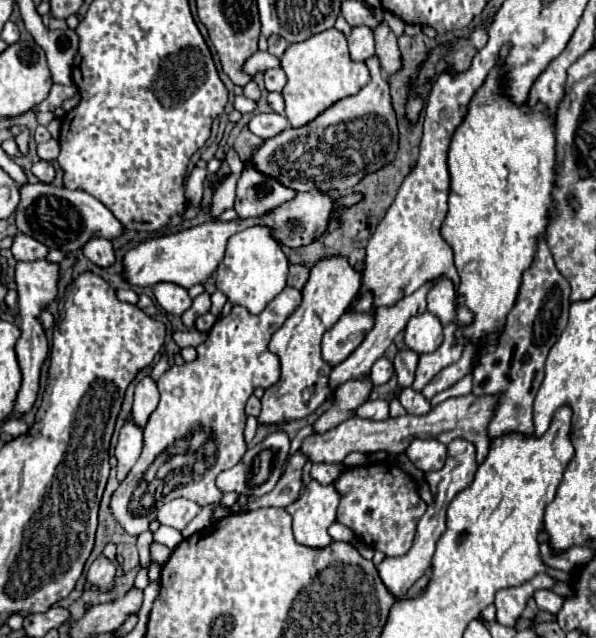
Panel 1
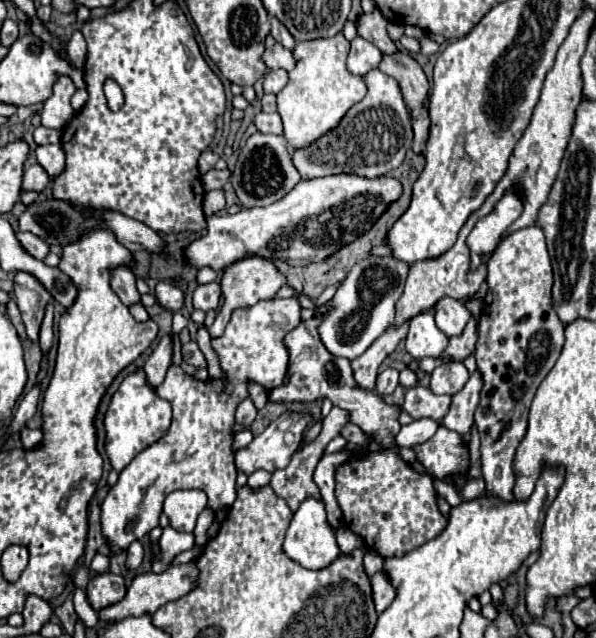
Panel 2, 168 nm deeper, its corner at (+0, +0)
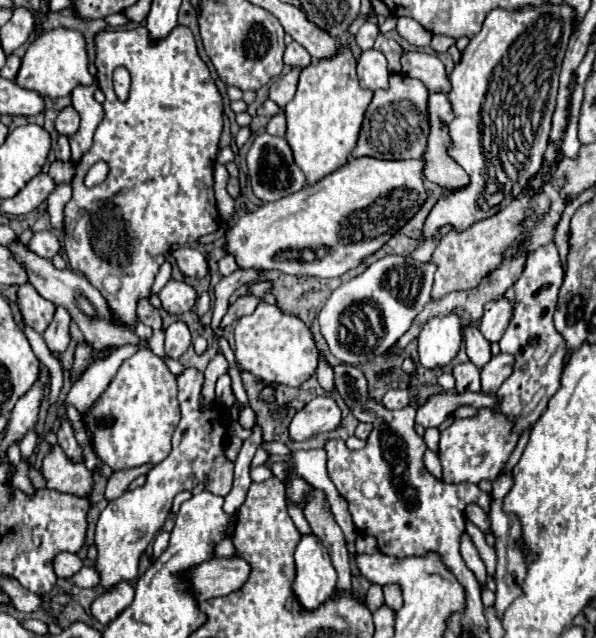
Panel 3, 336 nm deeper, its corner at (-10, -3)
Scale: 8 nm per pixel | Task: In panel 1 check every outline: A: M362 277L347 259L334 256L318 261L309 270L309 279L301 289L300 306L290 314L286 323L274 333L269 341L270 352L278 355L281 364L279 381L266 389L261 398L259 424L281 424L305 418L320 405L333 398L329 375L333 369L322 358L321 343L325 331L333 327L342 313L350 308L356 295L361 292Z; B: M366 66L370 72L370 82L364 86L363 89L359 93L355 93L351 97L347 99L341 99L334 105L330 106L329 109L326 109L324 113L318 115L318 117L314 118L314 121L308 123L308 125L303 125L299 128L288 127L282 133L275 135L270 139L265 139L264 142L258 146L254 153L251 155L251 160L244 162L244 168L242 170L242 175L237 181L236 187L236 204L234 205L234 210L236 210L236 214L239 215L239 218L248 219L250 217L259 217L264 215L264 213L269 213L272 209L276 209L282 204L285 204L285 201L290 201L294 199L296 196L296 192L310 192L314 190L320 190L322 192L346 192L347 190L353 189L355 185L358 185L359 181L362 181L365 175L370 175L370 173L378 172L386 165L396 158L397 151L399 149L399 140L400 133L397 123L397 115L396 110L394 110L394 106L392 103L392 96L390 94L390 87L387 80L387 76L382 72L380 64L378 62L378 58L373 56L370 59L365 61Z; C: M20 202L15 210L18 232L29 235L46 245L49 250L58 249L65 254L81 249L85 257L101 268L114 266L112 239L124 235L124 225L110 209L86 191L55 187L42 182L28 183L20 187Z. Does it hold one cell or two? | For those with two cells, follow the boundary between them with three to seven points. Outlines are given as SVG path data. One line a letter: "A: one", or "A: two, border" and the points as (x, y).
A: one
B: two, border (251, 158), (251, 162), (259, 171), (279, 180), (295, 192)
C: two, border (110, 240), (96, 236), (81, 249)

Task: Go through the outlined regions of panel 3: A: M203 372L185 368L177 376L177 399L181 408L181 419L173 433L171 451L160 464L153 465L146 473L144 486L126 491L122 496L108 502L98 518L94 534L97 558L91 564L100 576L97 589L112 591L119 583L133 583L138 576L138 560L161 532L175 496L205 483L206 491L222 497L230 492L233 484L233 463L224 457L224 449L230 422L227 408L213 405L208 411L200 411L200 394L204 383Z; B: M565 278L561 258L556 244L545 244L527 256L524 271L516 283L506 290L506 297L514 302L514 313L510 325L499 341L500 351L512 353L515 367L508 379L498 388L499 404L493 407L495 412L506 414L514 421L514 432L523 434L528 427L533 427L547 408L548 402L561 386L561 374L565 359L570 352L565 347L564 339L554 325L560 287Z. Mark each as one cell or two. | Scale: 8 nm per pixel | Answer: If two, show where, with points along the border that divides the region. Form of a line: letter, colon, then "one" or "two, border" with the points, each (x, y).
A: one
B: one

